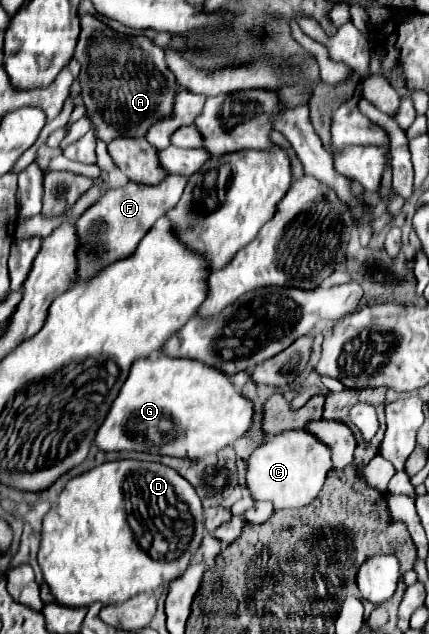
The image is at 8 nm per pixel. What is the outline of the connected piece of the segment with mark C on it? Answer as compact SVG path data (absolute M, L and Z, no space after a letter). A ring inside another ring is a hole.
M286 430L258 446L250 460L246 482L254 500L270 500L276 510L300 508L310 504L324 486L326 472L332 468L332 450L308 430Z

